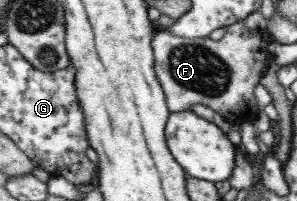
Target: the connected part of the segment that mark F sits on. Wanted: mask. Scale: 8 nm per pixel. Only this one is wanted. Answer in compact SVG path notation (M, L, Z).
M242 21L230 24L218 41L209 38L188 39L172 35L164 29L155 33L151 40L151 50L155 56L155 76L159 81L164 94L164 101L169 113L189 111L192 104L203 104L221 115L232 125L240 126L243 123L252 123L257 116L258 108L253 94L255 85L259 83L262 68L272 58L267 44L272 38L266 32L257 35L248 32Z

